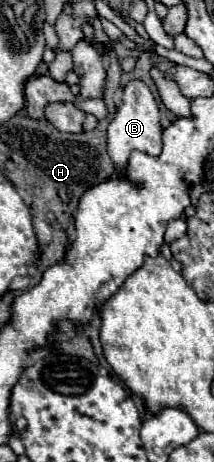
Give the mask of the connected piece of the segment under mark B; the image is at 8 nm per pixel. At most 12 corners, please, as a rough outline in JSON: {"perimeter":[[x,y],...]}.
{"perimeter":[[139,79],[107,129],[117,171],[133,149],[159,155],[159,105]]}

